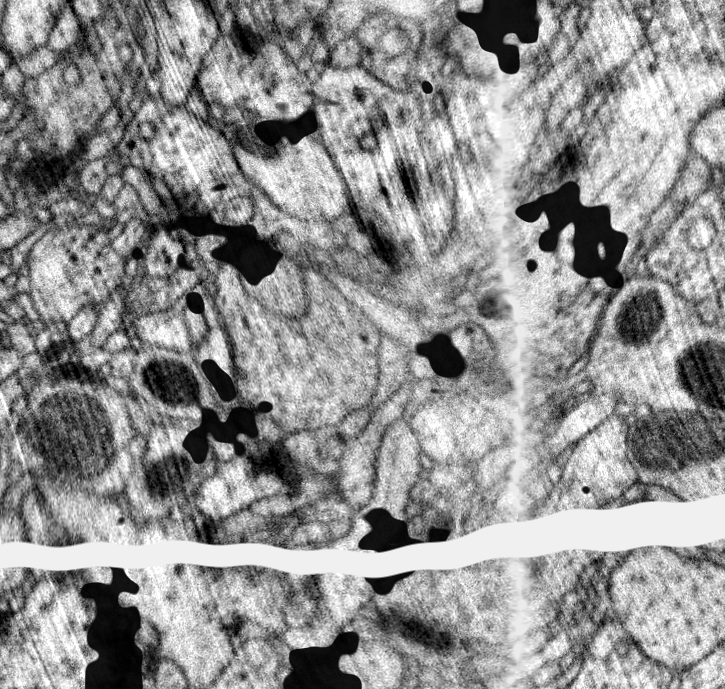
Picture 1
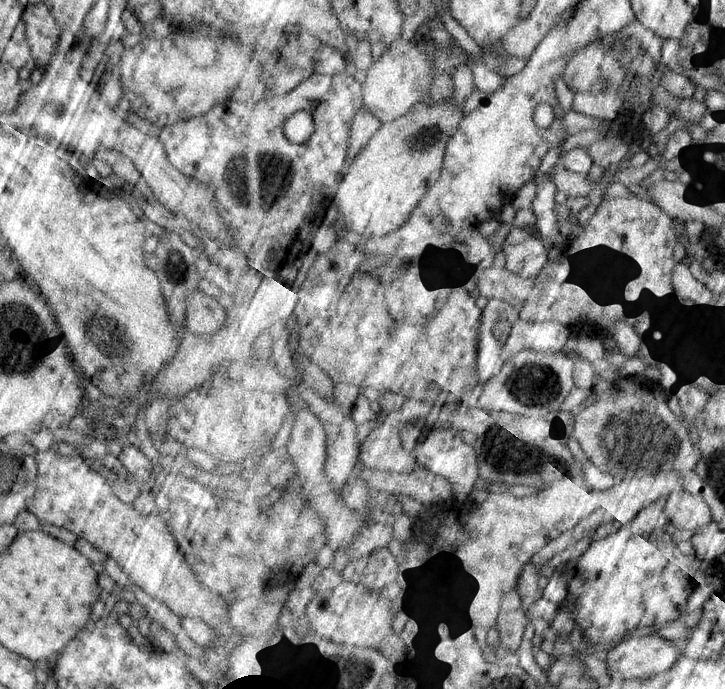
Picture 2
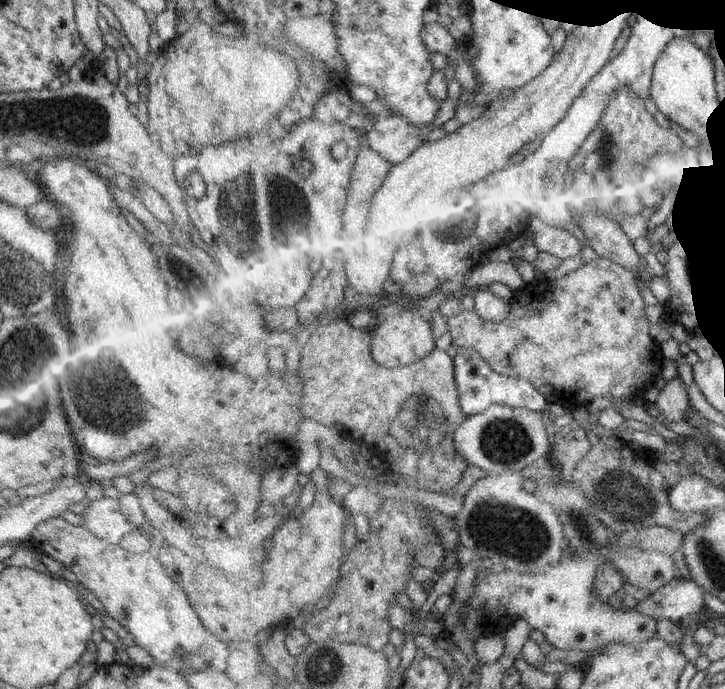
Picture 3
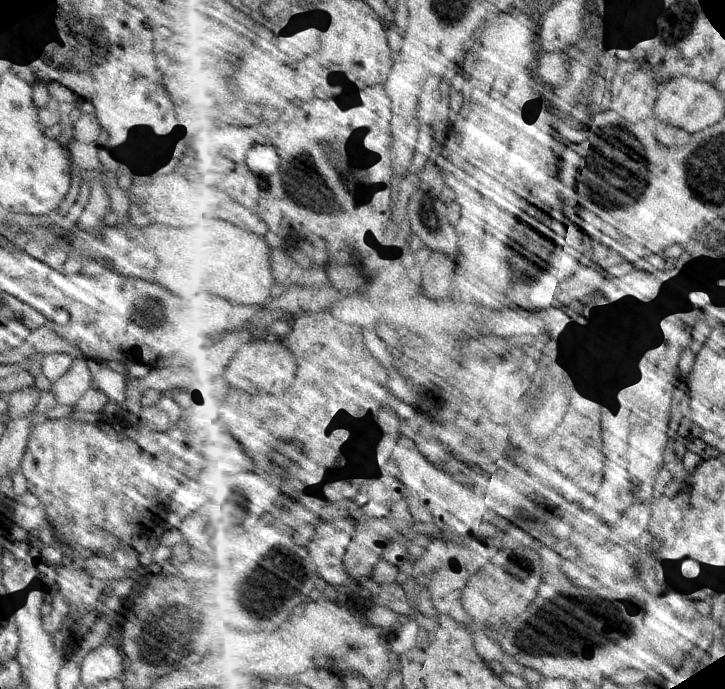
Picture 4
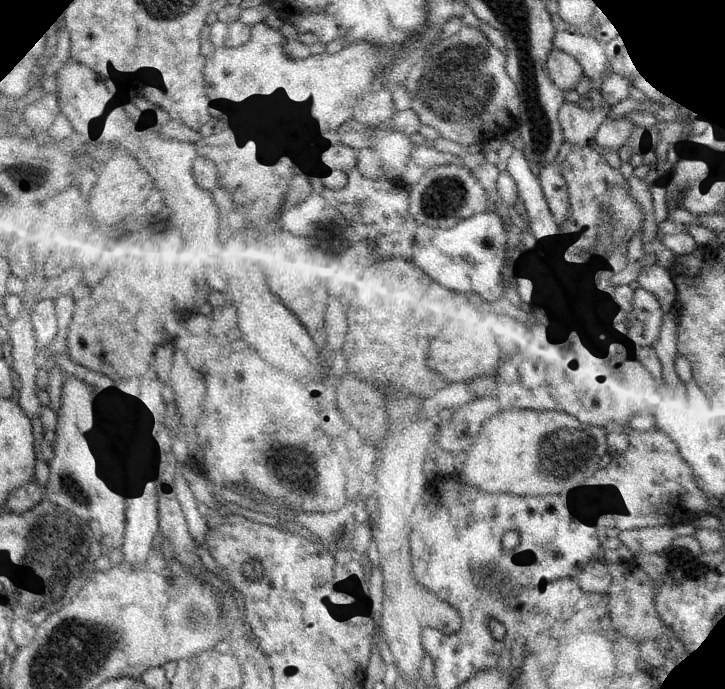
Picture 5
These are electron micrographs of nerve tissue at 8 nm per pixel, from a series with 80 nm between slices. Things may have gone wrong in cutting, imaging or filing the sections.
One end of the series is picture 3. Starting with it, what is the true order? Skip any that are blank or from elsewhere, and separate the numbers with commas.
3, 4, 2, 1, 5

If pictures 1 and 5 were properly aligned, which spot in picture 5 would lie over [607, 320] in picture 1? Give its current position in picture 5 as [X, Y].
[220, 593]

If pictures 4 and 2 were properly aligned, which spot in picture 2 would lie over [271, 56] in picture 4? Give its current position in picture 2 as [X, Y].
[231, 48]

